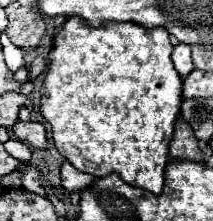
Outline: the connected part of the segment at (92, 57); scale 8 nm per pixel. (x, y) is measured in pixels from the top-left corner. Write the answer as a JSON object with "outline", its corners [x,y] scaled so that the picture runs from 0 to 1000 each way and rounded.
{"outline":[[[329,72],[300,100],[300,127],[282,127],[254,154],[244,217],[225,235],[225,326],[216,326],[207,380],[188,398],[188,416],[197,416],[188,507],[244,570],[244,633],[254,633],[263,679],[300,715],[319,715],[319,733],[338,751],[357,751],[385,778],[432,787],[441,805],[479,805],[498,787],[545,778],[582,824],[601,824],[620,842],[638,833],[638,842],[657,842],[657,851],[676,851],[676,860],[695,860],[714,878],[751,878],[761,842],[770,842],[770,760],[779,760],[779,733],[789,733],[789,652],[808,633],[808,561],[826,552],[826,525],[836,525],[845,471],[854,471],[854,362],[845,362],[836,326],[817,317],[798,244],[808,244],[808,199],[798,199],[798,163],[789,163],[779,127],[742,118],[742,127],[704,127],[695,136],[695,127],[620,109],[620,100],[498,100],[469,127],[432,127],[385,81]]]}

